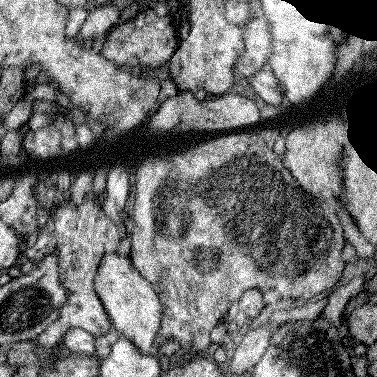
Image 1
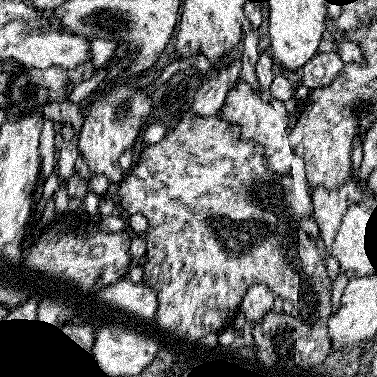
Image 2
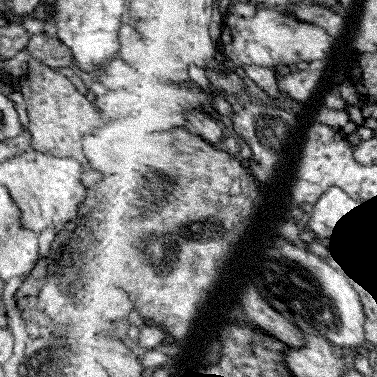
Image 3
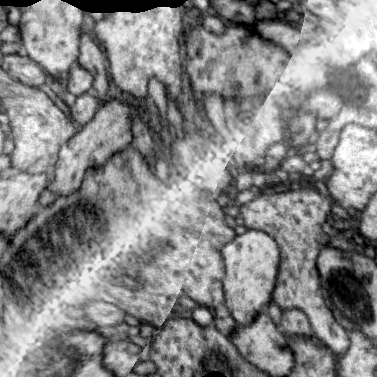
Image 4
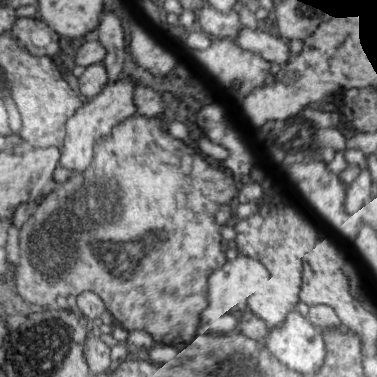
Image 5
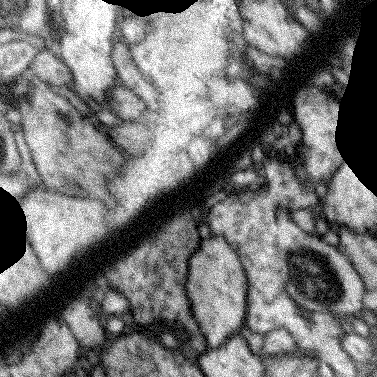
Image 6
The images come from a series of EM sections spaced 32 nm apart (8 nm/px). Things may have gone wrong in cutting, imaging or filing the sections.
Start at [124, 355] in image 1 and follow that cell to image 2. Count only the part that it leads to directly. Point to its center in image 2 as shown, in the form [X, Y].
[122, 348]

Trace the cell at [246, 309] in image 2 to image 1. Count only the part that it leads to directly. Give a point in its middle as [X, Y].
[251, 302]

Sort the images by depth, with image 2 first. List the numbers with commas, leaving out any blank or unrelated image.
2, 5, 4, 3, 6, 1

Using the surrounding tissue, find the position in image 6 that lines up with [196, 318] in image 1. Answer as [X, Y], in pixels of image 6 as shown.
[145, 292]

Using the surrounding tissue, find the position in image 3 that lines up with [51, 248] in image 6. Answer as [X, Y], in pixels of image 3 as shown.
[35, 201]

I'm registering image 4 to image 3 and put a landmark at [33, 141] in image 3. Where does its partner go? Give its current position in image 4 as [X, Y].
[14, 159]

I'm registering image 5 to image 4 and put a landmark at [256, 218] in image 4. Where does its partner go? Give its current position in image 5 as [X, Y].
[248, 239]

